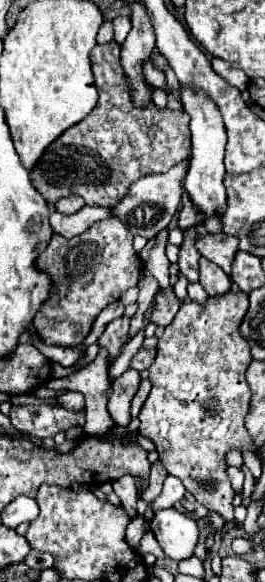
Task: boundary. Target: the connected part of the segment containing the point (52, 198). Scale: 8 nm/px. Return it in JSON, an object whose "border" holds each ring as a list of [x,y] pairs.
{"border":[[[111,41],[107,45],[97,45],[93,49],[93,73],[99,89],[99,101],[93,113],[81,121],[81,125],[73,125],[73,129],[67,129],[47,151],[45,157],[37,163],[37,169],[31,171],[31,179],[35,189],[47,199],[47,203],[55,203],[65,195],[81,195],[87,205],[105,205],[113,207],[123,197],[127,197],[129,187],[151,173],[167,171],[175,163],[181,163],[191,155],[191,131],[189,131],[189,115],[183,113],[183,109],[159,109],[153,101],[149,101],[145,107],[137,107],[133,101],[133,91],[129,89],[129,79],[121,67],[121,45],[117,41]]]}

